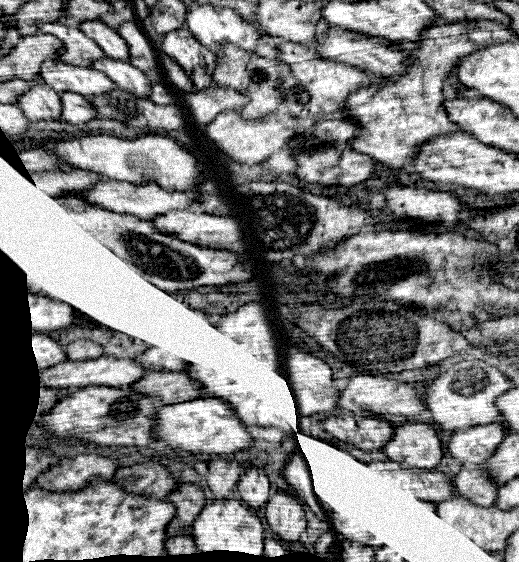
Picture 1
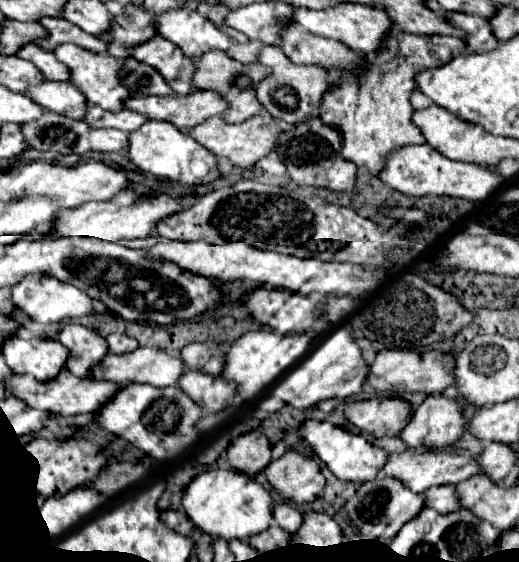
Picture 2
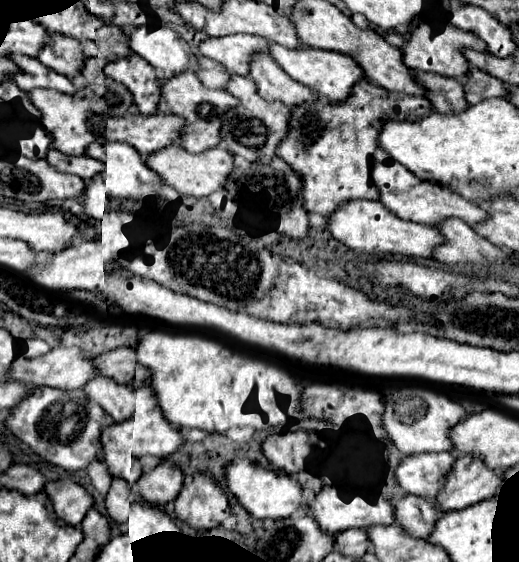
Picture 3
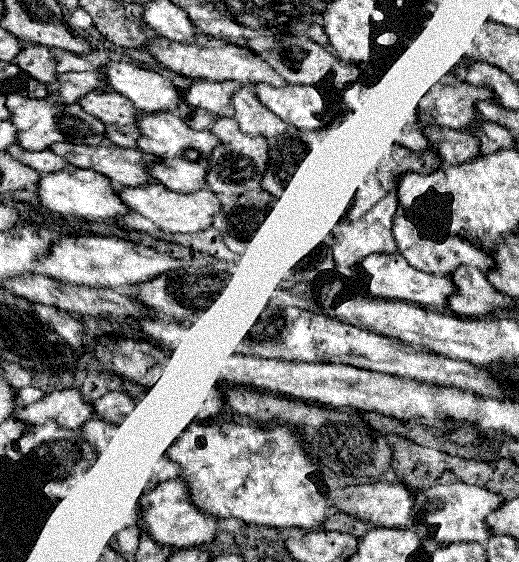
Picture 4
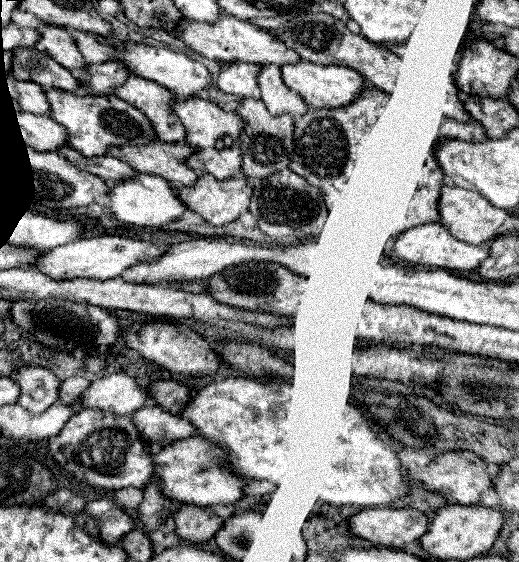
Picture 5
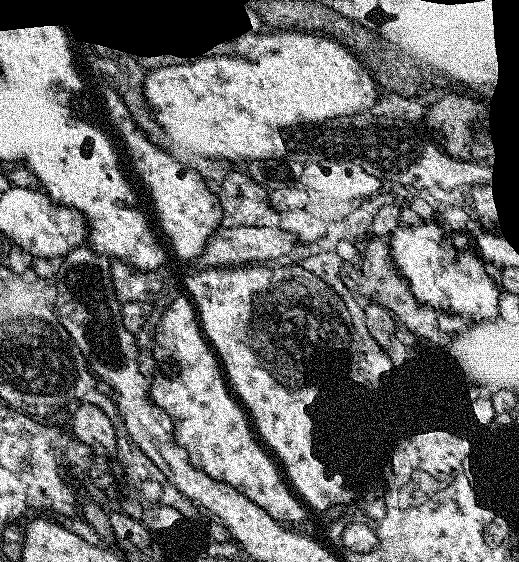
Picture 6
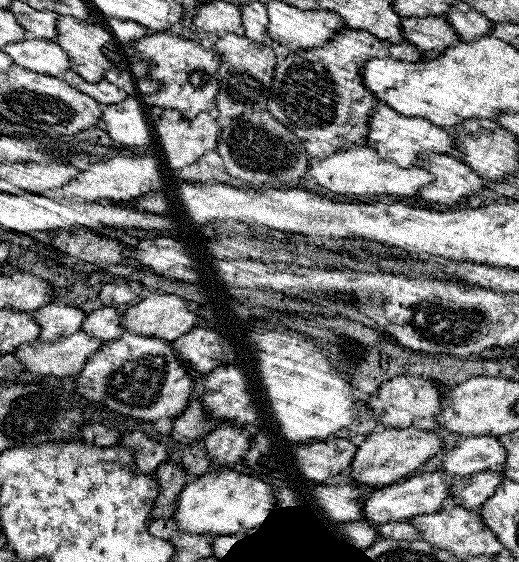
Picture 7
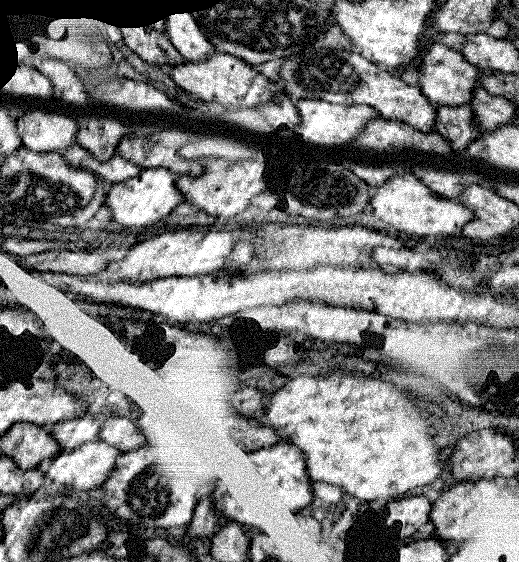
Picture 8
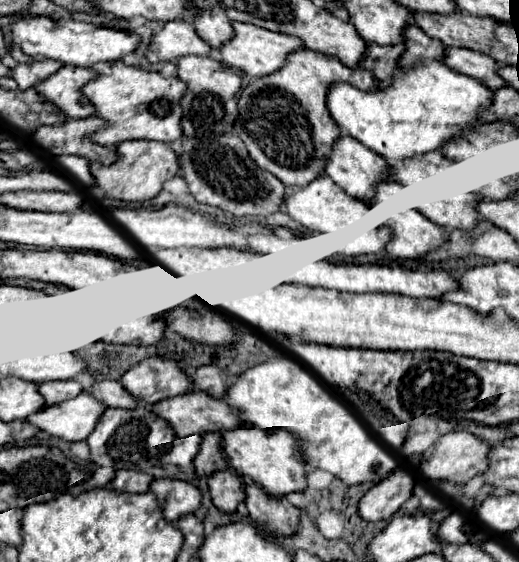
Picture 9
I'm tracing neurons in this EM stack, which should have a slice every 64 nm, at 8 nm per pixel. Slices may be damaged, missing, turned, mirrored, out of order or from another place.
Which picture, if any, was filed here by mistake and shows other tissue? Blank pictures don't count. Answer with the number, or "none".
6

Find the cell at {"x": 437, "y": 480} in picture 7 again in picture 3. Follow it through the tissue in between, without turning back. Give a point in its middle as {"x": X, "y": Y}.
{"x": 337, "y": 509}

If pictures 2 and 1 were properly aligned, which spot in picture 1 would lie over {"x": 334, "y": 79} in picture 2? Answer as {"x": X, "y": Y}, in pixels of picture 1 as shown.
{"x": 352, "y": 69}

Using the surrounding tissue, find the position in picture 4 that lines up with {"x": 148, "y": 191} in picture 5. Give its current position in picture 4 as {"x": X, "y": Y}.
{"x": 69, "y": 180}

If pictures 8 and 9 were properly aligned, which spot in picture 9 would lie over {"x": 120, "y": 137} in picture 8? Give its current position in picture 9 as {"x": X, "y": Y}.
{"x": 41, "y": 130}

